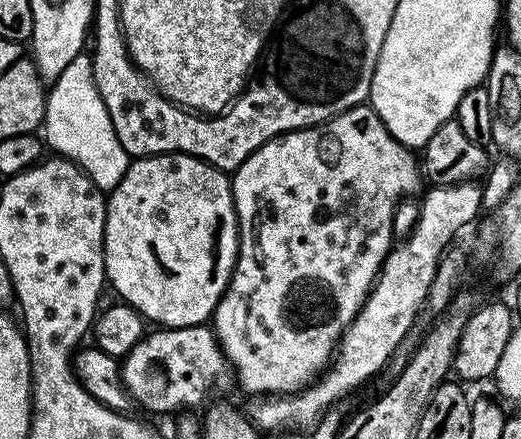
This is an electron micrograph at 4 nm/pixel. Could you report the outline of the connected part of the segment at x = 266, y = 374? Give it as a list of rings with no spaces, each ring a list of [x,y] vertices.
[[[359,105],[340,113],[317,127],[304,127],[300,131],[288,131],[269,139],[260,149],[256,149],[239,165],[232,175],[234,188],[234,208],[238,214],[238,260],[226,286],[222,300],[216,305],[212,316],[212,330],[217,335],[228,362],[236,372],[236,383],[240,388],[250,391],[251,396],[276,396],[297,393],[307,384],[311,384],[326,371],[335,354],[339,339],[345,333],[345,327],[356,317],[362,303],[374,286],[375,279],[395,242],[393,231],[394,211],[403,199],[413,196],[420,179],[420,163],[415,152],[396,141],[380,121],[374,108]]]

